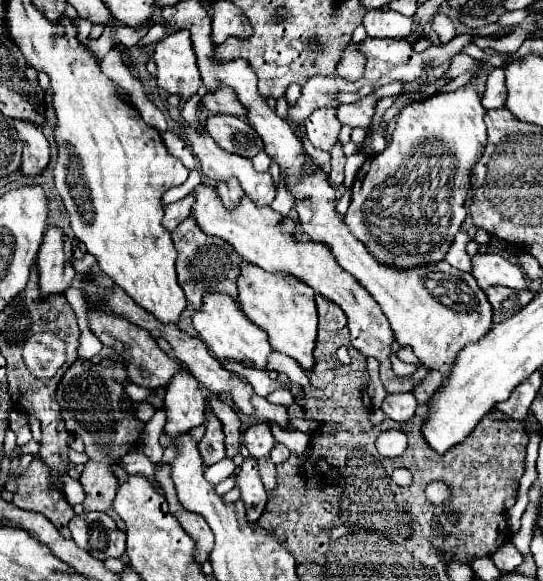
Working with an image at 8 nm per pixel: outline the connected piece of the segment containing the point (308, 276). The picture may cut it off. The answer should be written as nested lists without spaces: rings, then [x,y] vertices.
[[[199,184],[195,188],[195,204],[191,208],[191,214],[197,218],[199,228],[209,234],[209,236],[219,236],[223,240],[227,240],[247,262],[261,266],[263,270],[271,272],[271,274],[291,274],[293,278],[299,278],[303,284],[311,286],[315,292],[319,292],[321,296],[329,298],[331,302],[335,302],[347,316],[349,320],[349,332],[351,332],[351,344],[363,354],[363,356],[373,356],[379,360],[381,364],[381,382],[385,386],[385,390],[391,392],[411,392],[413,386],[423,380],[427,376],[427,368],[425,370],[415,370],[411,380],[399,380],[393,370],[391,370],[391,362],[389,362],[389,354],[391,354],[391,342],[393,342],[393,330],[385,318],[385,314],[379,310],[379,304],[371,298],[371,294],[367,294],[367,290],[363,290],[363,286],[359,286],[359,282],[347,274],[337,260],[333,258],[333,254],[329,252],[329,248],[321,242],[297,242],[291,234],[283,234],[277,224],[281,220],[281,214],[277,214],[275,210],[271,210],[269,206],[265,208],[257,208],[247,196],[241,200],[241,204],[227,212],[215,192],[215,188]]]

